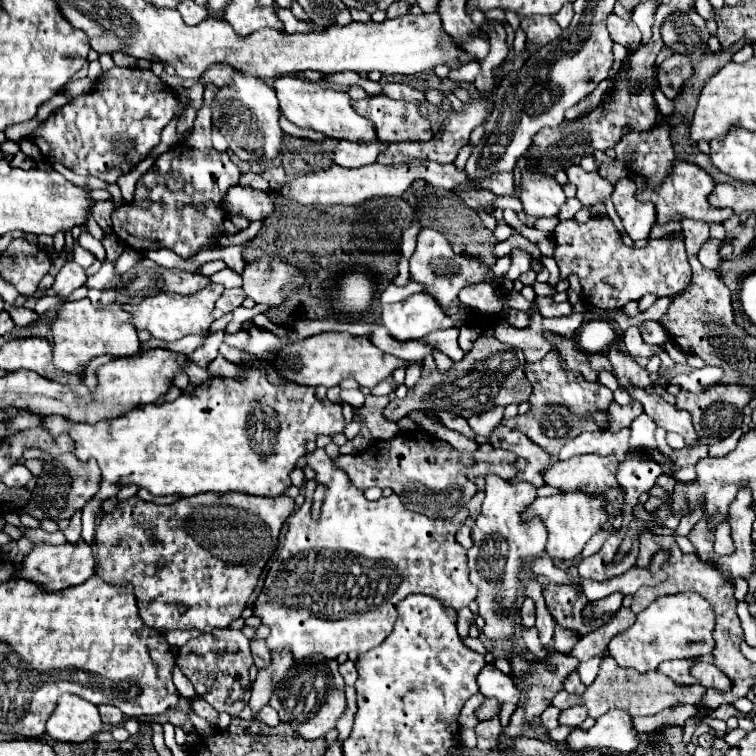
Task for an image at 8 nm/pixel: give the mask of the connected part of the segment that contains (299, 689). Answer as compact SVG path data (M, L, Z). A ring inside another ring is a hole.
M312 654L304 660L304 664L292 668L290 674L286 672L286 678L282 678L276 690L272 690L270 706L278 712L282 722L290 724L306 740L314 740L332 730L346 710L344 688L346 684L338 672L338 662L326 660L322 654Z

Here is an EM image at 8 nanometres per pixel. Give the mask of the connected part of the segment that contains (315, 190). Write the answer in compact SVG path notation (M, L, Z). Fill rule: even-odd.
M410 160L410 162L400 162L394 166L372 164L372 166L358 168L358 170L346 170L346 168L342 168L342 166L338 168L334 164L324 170L320 170L320 168L310 170L306 176L308 178L298 176L290 184L290 188L282 190L282 196L286 196L286 198L290 196L292 200L296 200L300 204L360 204L372 196L402 196L416 178L422 178L428 184L432 184L436 188L444 188L444 190L454 190L460 184L472 182L468 178L466 170L460 170L454 164L438 164L438 162L426 162L426 160Z

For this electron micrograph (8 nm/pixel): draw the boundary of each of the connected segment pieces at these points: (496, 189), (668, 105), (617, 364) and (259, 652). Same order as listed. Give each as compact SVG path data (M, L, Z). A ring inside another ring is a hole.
M498 172L498 176L490 176L486 180L476 182L480 188L490 190L496 196L514 196L516 184L514 184L514 172Z
M656 88L654 91L654 98L660 107L660 111L664 116L668 116L674 111L674 103L673 101L666 98L666 96L662 93L659 88Z
M616 344L610 346L608 350L608 358L612 360L614 364L614 372L616 376L620 378L620 382L626 386L626 384L634 384L638 388L648 388L652 382L650 382L650 376L648 376L648 370L644 366L640 366L634 358L626 356Z
M252 638L252 656L256 668L264 668L264 664L270 664L270 648L266 646L266 640Z

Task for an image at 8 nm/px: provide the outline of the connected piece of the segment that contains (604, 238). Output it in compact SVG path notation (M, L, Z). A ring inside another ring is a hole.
M594 216L584 224L574 218L562 220L554 230L554 242L554 260L560 268L560 280L576 274L584 300L602 310L622 308L630 300L640 300L644 294L674 296L691 281L692 272L682 236L676 240L649 239L647 245L638 250L620 242L620 234L608 216ZM674 246L680 246L680 250L674 250Z

